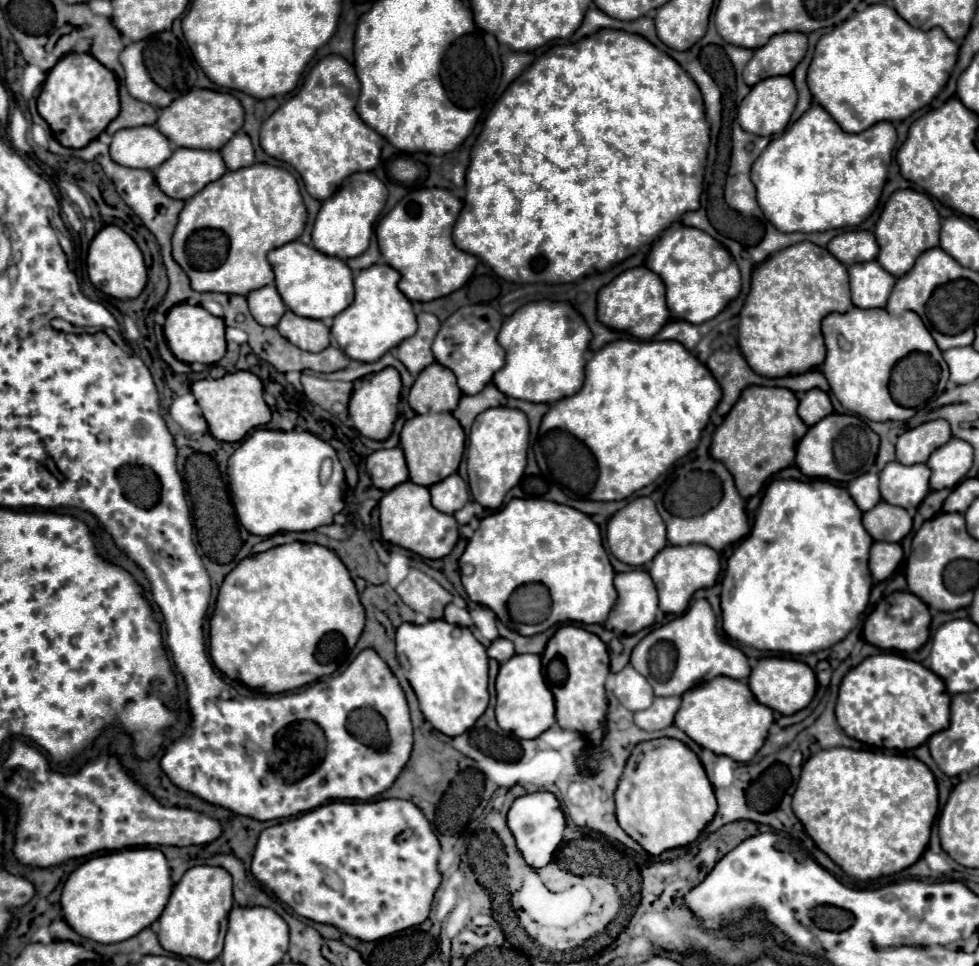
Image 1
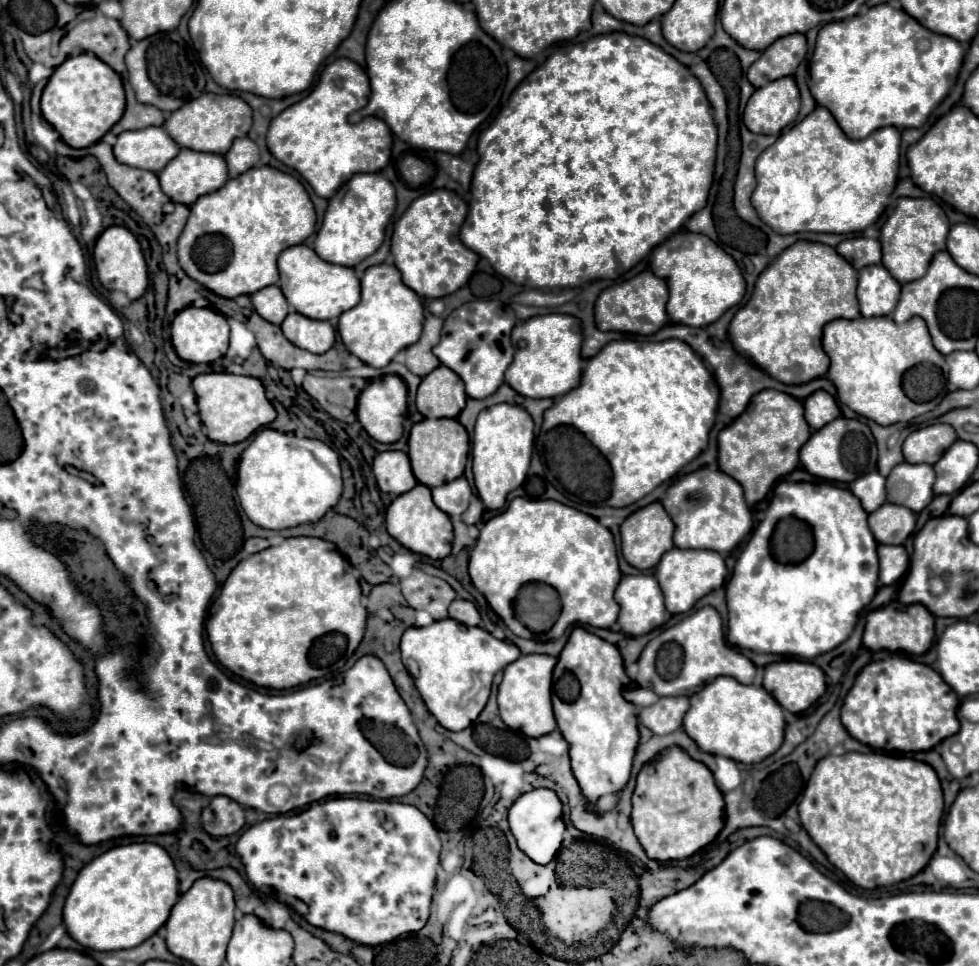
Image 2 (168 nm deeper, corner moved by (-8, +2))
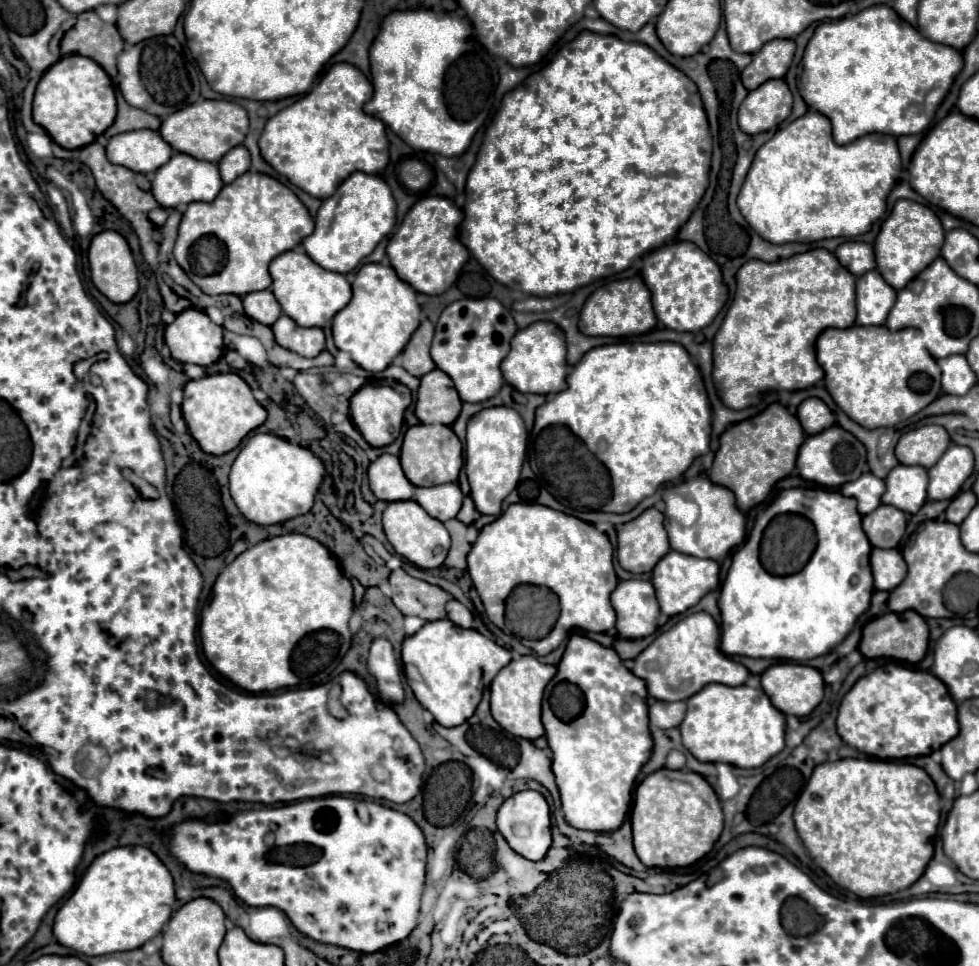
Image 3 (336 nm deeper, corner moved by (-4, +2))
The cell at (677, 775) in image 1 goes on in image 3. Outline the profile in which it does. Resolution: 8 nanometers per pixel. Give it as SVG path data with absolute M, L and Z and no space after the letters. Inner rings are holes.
M658 769L636 787L632 831L636 855L646 867L688 867L704 857L720 837L722 807L714 789L698 773Z

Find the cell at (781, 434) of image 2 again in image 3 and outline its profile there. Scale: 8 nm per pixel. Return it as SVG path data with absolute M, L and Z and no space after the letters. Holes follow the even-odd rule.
M772 403L756 417L740 421L720 435L720 449L714 457L708 477L712 483L728 487L736 497L736 507L746 513L768 497L776 481L790 475L796 465L796 455L802 441L804 431L800 429L796 417L790 415L780 403Z

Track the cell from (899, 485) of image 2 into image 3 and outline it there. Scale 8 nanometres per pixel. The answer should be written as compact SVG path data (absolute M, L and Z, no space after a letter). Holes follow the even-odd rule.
M896 465L884 481L886 493L882 497L882 503L894 505L896 509L910 515L918 513L918 509L926 503L928 473L924 467Z

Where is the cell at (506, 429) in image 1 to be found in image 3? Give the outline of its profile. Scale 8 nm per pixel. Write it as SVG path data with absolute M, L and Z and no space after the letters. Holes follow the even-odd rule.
M510 407L482 409L468 421L466 475L470 481L470 497L482 515L498 515L504 497L516 489L526 455L526 437L528 433L522 417Z

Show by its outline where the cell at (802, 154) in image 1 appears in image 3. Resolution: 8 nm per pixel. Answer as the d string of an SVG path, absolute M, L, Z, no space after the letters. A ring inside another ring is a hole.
M808 111L806 115L802 115L800 119L792 121L790 125L778 129L774 133L774 137L770 141L766 141L754 161L752 161L752 167L746 175L746 181L740 189L738 195L742 195L742 199L738 197L738 209L740 213L744 215L744 219L748 221L748 225L760 235L764 237L766 241L774 243L774 245L782 245L782 243L812 243L812 241L820 241L820 239L830 239L830 237L856 237L856 235L862 235L862 233L868 233L872 223L878 221L884 211L886 211L886 197L888 193L892 191L896 179L898 179L898 173L900 173L900 153L898 153L898 145L896 145L896 139L892 135L882 135L882 133L870 133L870 135L864 135L848 145L836 145L834 139L832 139L832 125L830 121L822 115L822 113L816 113L816 111Z

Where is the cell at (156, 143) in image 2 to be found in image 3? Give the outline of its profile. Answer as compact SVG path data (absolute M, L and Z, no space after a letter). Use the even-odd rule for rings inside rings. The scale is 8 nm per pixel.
M140 129L112 137L106 145L106 155L114 165L122 165L136 173L150 173L172 157L172 147L158 131Z

